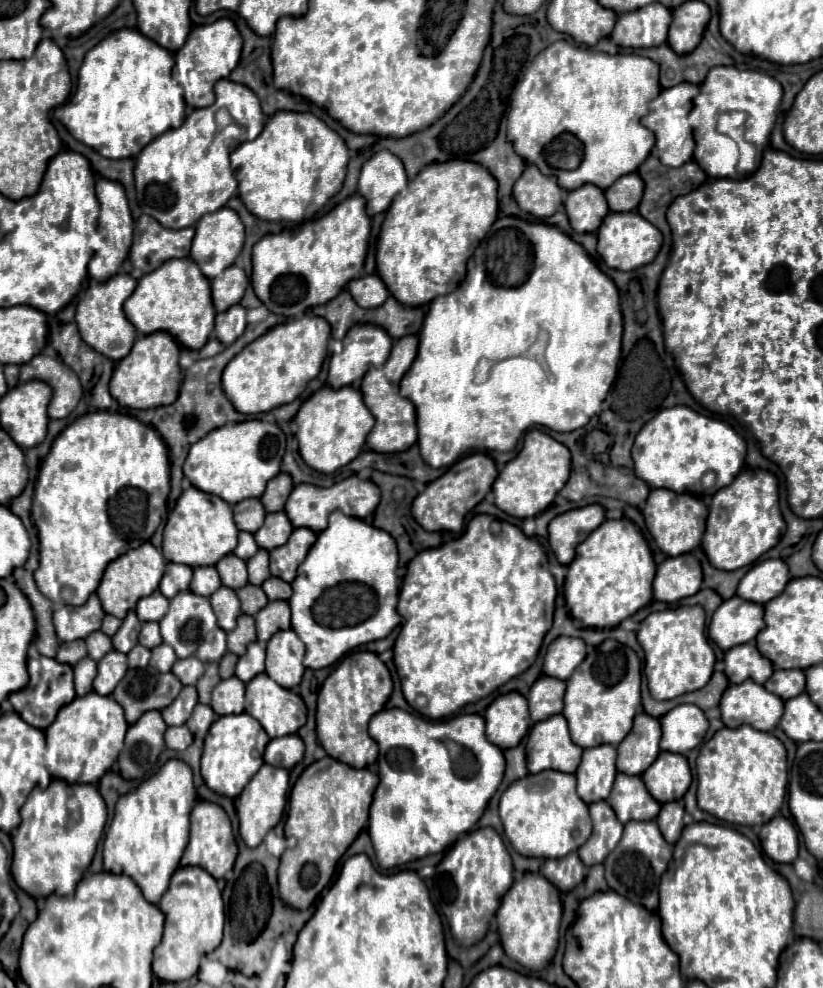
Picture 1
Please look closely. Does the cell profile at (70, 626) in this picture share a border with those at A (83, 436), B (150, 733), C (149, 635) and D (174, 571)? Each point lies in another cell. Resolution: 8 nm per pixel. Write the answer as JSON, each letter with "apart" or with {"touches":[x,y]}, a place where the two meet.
{"A":{"touches":[76,605]},"B":"apart","C":"apart","D":"apart"}

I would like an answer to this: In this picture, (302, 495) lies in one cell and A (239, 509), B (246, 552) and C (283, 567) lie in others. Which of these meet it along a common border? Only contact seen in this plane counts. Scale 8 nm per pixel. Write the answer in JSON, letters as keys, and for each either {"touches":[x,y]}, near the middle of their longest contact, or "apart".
{"A":"apart","B":"apart","C":{"touches":[306,527]}}

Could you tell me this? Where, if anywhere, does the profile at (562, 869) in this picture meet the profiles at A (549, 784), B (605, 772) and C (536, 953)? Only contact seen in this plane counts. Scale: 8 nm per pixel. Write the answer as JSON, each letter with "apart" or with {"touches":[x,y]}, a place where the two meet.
{"A":{"touches":[561,857]},"B":"apart","C":{"touches":[550,882]}}

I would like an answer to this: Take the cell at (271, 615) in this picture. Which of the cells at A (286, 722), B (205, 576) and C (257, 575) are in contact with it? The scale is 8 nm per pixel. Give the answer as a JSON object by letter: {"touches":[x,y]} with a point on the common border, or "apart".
{"A":"apart","B":"apart","C":"apart"}

